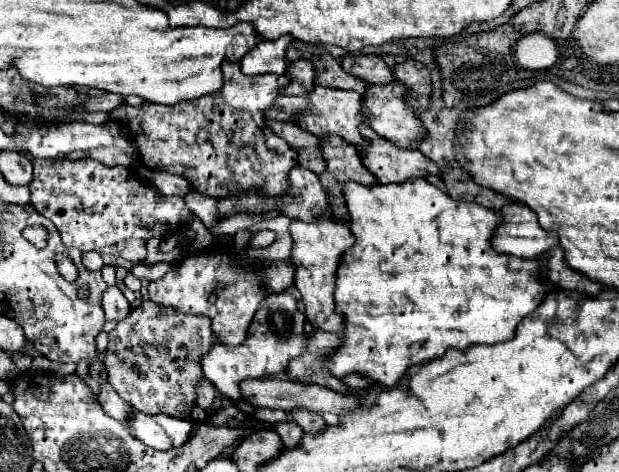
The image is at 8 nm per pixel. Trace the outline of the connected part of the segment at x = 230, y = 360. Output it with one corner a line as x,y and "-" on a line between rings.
270,293
262,299
254,319
250,323
246,341
238,347
226,347
226,343
214,341
210,351
202,355
204,377
228,399
240,401
240,381
242,379
264,379
270,375
280,375
286,371
288,361
306,351
304,341
304,315
298,311
298,303
290,293

